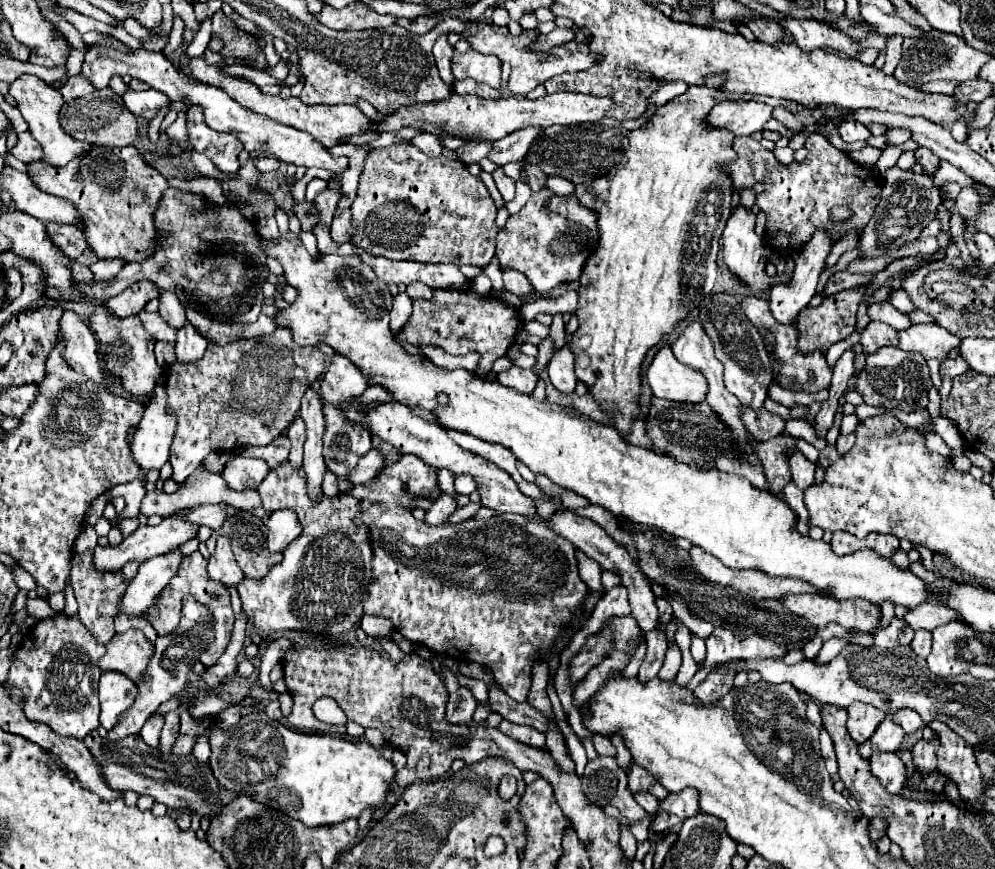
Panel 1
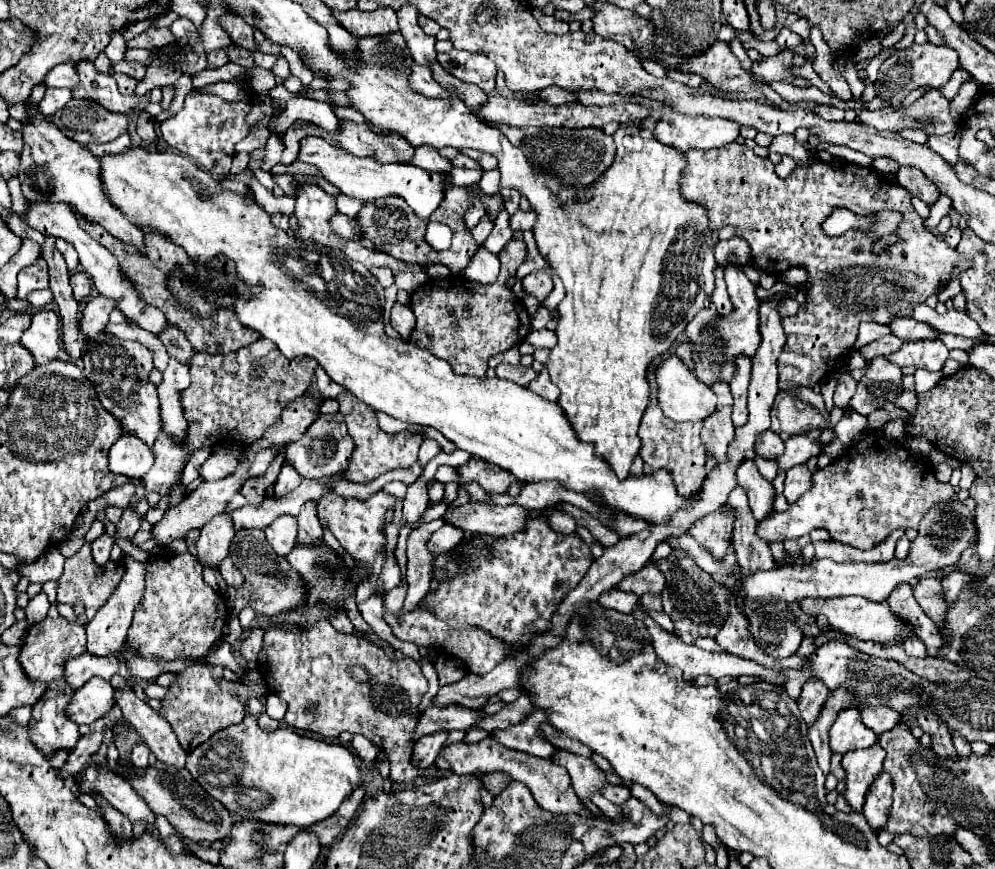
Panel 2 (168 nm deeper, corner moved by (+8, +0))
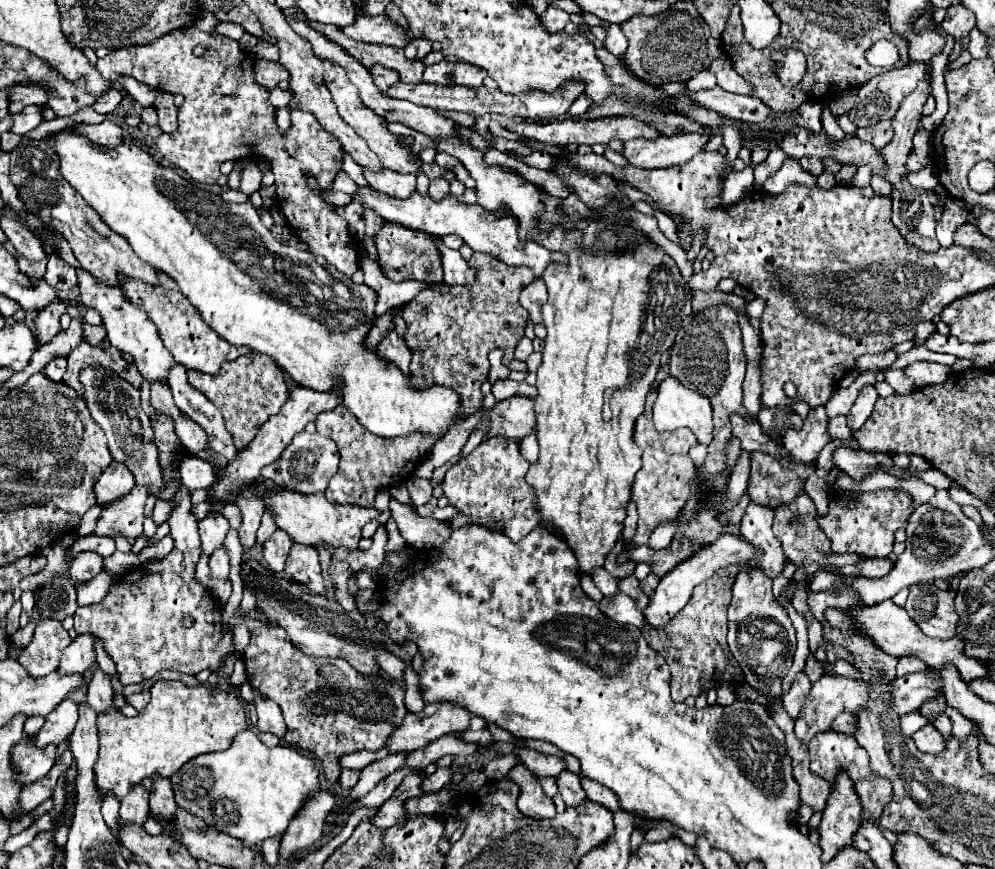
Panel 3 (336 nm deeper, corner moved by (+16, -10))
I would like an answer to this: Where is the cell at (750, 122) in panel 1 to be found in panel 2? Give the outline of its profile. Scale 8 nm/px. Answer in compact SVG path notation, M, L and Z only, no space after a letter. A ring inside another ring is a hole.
M664 108L660 122L654 128L654 138L676 150L710 150L714 146L730 144L738 138L740 126L724 118L692 118L670 108Z

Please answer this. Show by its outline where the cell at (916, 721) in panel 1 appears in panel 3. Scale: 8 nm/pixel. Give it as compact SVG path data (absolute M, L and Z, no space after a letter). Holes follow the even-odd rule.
M840 714L840 716L834 720L832 730L854 736L856 730L858 730L858 716L854 716L854 714Z

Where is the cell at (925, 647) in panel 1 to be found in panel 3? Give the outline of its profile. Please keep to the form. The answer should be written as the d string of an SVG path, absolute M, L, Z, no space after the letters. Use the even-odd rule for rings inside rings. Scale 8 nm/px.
M900 656L898 658L898 666L896 666L898 676L920 672L920 670L926 670L926 664L920 658L912 658L912 656Z

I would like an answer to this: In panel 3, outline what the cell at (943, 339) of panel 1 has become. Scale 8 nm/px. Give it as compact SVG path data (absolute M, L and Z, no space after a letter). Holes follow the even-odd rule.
M914 362L904 368L904 374L912 378L918 388L924 388L930 384L942 384L950 372L952 372L950 366L934 364L934 362Z

